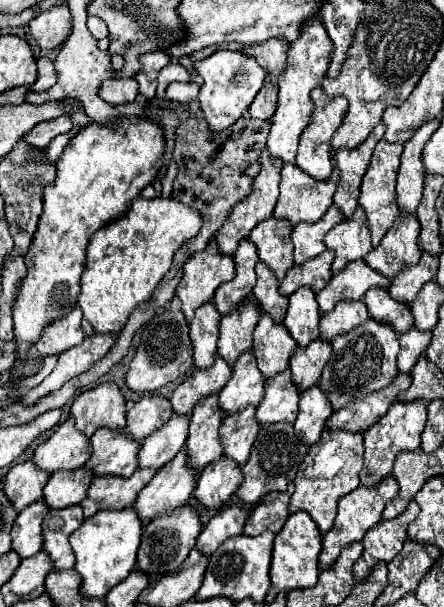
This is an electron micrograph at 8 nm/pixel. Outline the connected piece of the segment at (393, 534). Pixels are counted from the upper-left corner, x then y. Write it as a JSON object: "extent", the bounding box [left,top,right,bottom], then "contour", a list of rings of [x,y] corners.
{"extent":[354,500,418,580],"contour":[[[412,500],[400,516],[396,516],[394,520],[380,520],[374,528],[366,532],[366,536],[362,538],[364,552],[354,564],[354,576],[358,580],[364,580],[376,562],[390,562],[402,550],[402,544],[406,540],[406,528],[416,516],[418,504],[416,500]]]}

